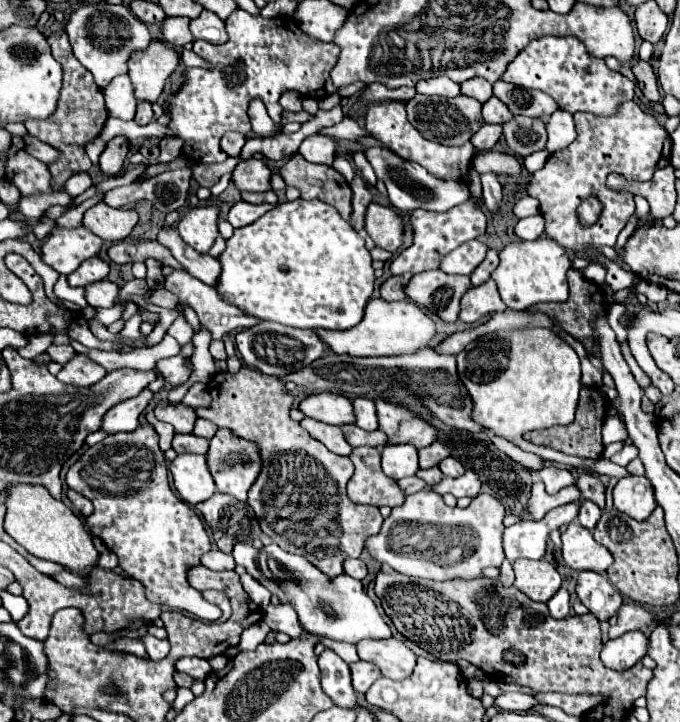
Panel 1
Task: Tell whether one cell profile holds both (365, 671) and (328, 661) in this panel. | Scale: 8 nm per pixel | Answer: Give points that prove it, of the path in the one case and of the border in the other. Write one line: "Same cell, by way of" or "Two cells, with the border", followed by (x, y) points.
Two cells, with the border (349, 665), (352, 674), (352, 685), (357, 693)

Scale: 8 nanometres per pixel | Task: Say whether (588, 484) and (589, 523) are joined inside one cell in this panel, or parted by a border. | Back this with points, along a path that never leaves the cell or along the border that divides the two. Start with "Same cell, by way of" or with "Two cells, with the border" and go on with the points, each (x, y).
Two cells, with the border (582, 499), (587, 499), (591, 500), (591, 502), (595, 502), (595, 504), (597, 504), (597, 506), (599, 506), (599, 508), (603, 510)

